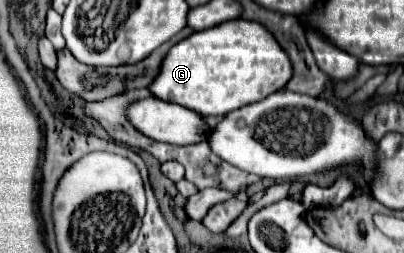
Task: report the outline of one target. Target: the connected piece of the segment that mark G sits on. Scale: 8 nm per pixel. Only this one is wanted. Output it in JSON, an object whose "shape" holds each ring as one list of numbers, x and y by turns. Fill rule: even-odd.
{"shape":[[235,18,213,28,193,32,185,40,177,42,161,62,159,76,149,84,149,92,165,102,175,102,203,116,225,116,227,112,265,98,277,92,291,78,291,62,271,34,257,22]]}

